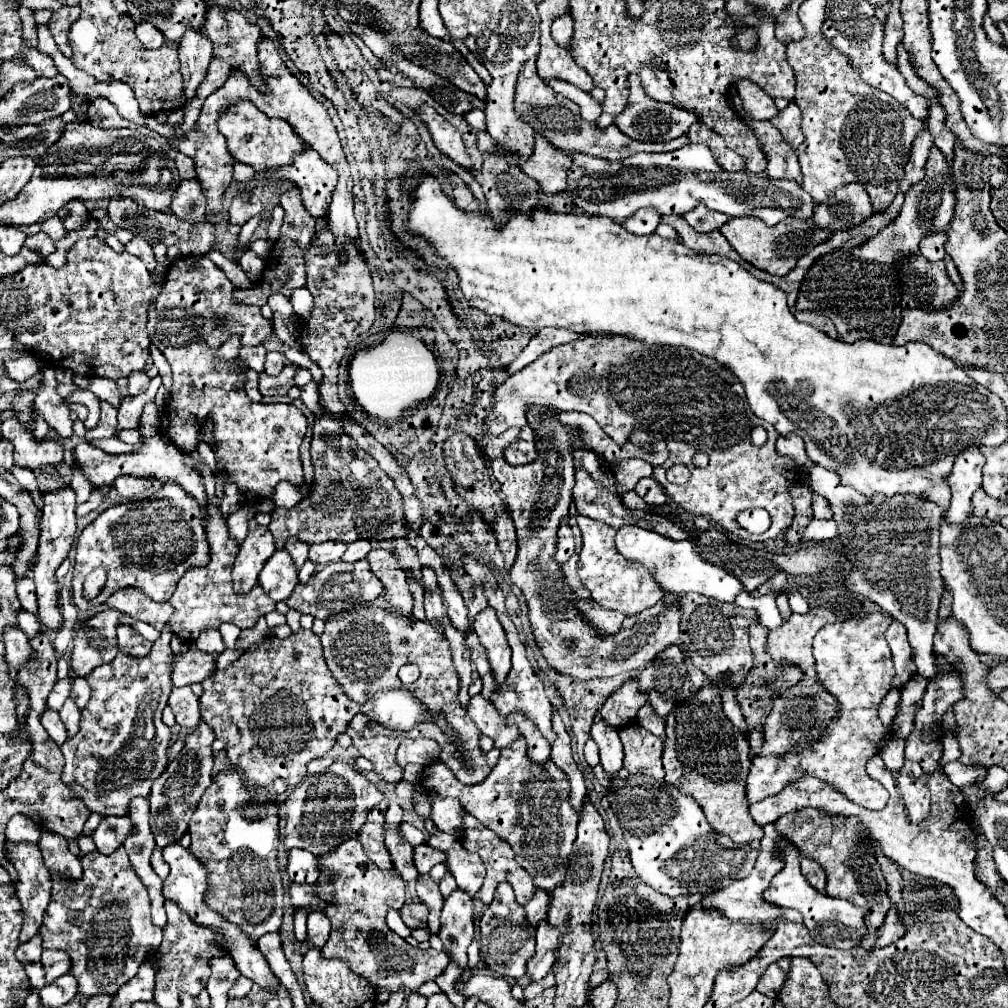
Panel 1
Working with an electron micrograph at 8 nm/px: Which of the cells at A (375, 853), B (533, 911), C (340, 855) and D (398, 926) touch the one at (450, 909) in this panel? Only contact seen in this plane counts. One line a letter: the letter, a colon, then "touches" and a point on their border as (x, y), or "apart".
A: apart
B: apart
C: touches (447, 954)
D: apart

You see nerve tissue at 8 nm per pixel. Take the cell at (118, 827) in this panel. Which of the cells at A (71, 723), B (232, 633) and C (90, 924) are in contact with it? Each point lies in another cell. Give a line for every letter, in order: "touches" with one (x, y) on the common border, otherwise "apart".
A: apart
B: apart
C: touches (108, 854)

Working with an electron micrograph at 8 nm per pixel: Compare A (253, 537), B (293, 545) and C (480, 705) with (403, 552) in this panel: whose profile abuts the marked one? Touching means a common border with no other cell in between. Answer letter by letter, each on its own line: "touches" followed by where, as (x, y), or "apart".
A: apart
B: apart
C: apart

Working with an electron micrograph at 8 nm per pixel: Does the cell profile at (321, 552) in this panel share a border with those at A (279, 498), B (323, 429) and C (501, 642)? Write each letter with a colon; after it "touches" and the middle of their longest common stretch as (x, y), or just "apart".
A: apart
B: touches (328, 540)
C: apart

